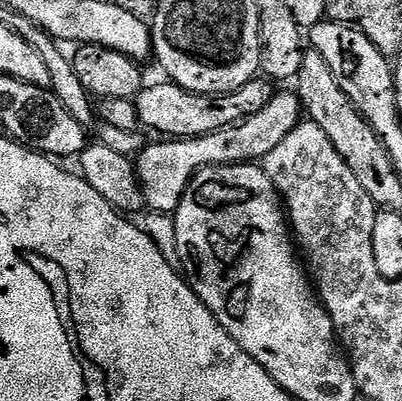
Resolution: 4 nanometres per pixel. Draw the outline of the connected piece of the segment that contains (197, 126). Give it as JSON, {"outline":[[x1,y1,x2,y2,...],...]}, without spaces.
{"outline":[[264,77,252,79,238,91,223,93,222,95,200,95,188,91,172,81,153,83,142,86,135,96,137,106,137,121,142,128,150,127,158,131,161,137,170,140,186,140,202,138,207,134,231,127,258,113,275,94,275,87]]}

